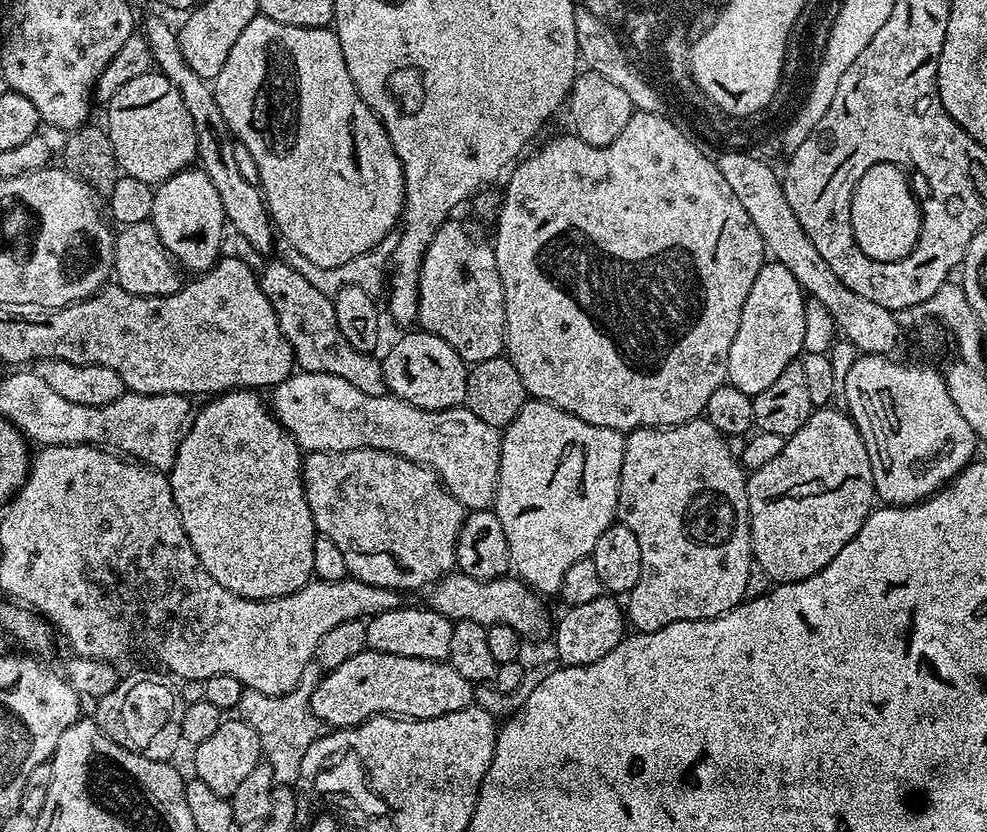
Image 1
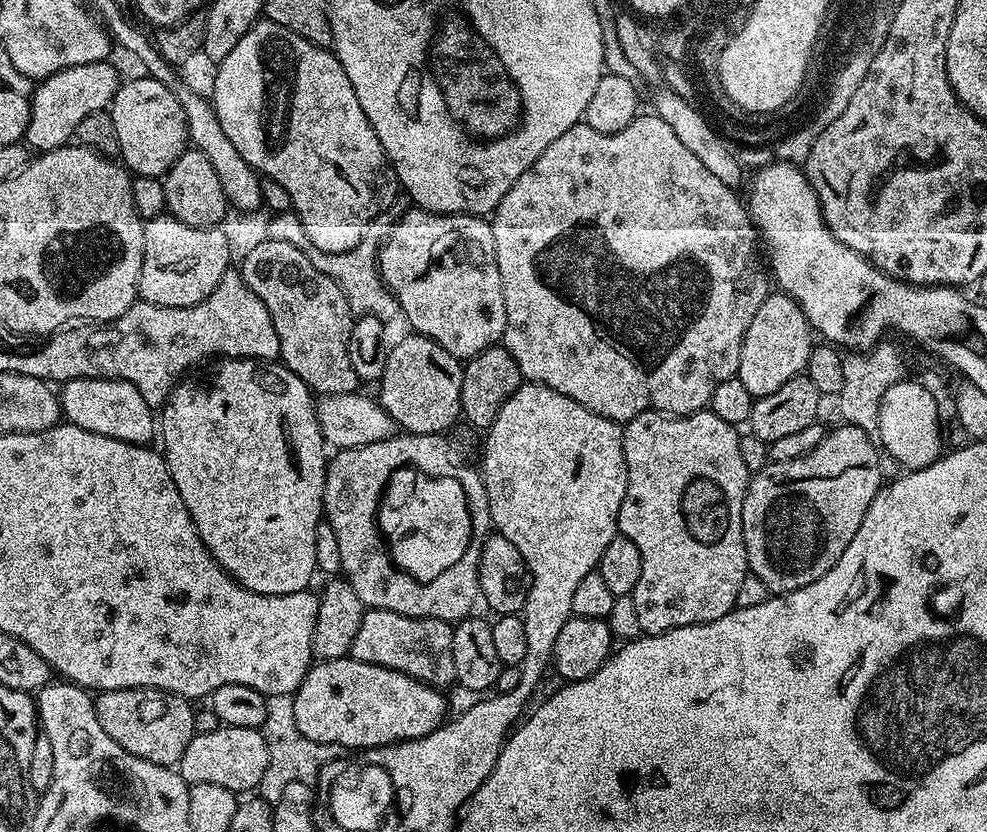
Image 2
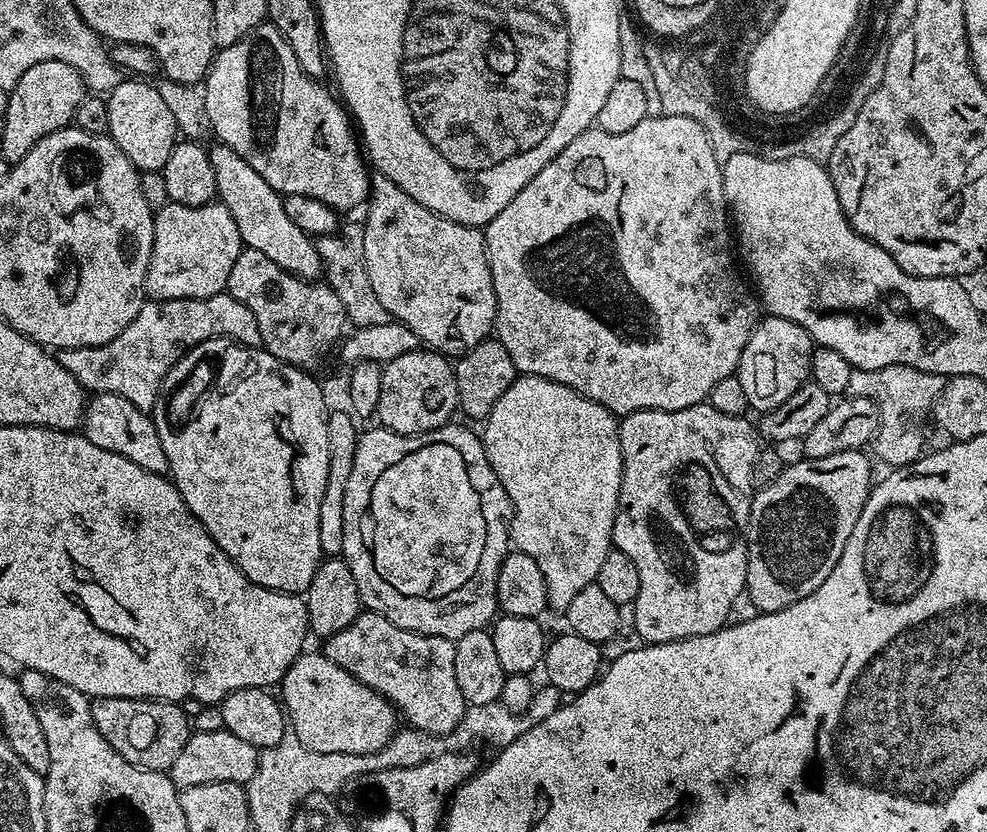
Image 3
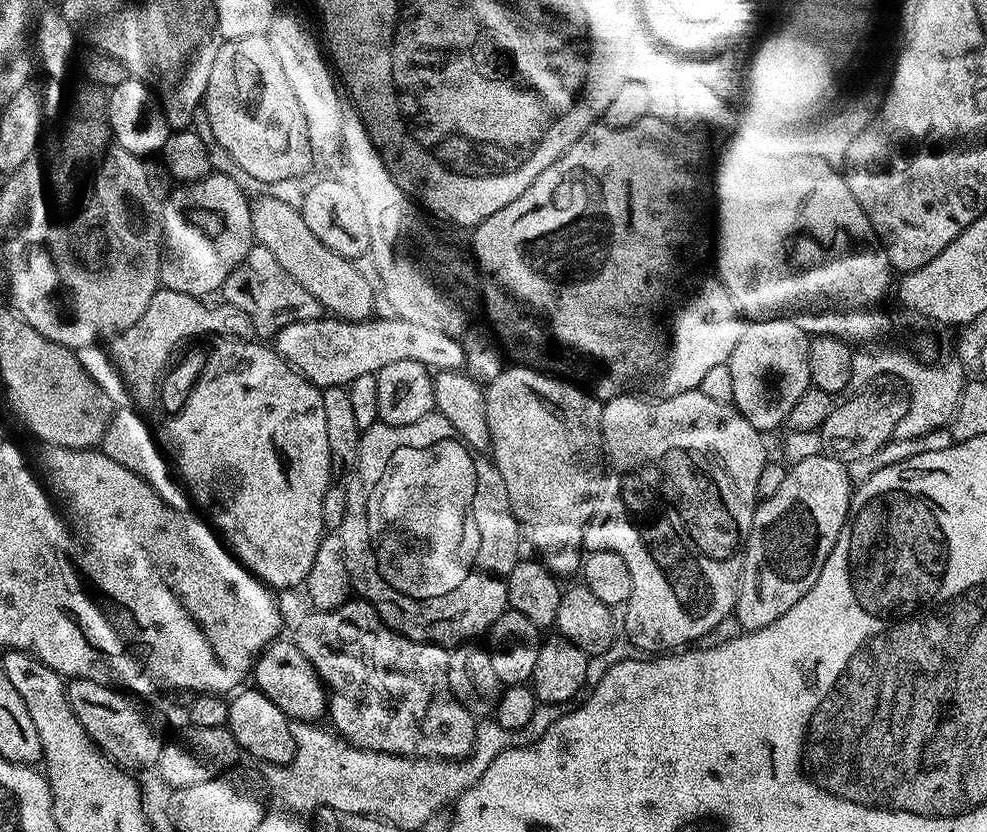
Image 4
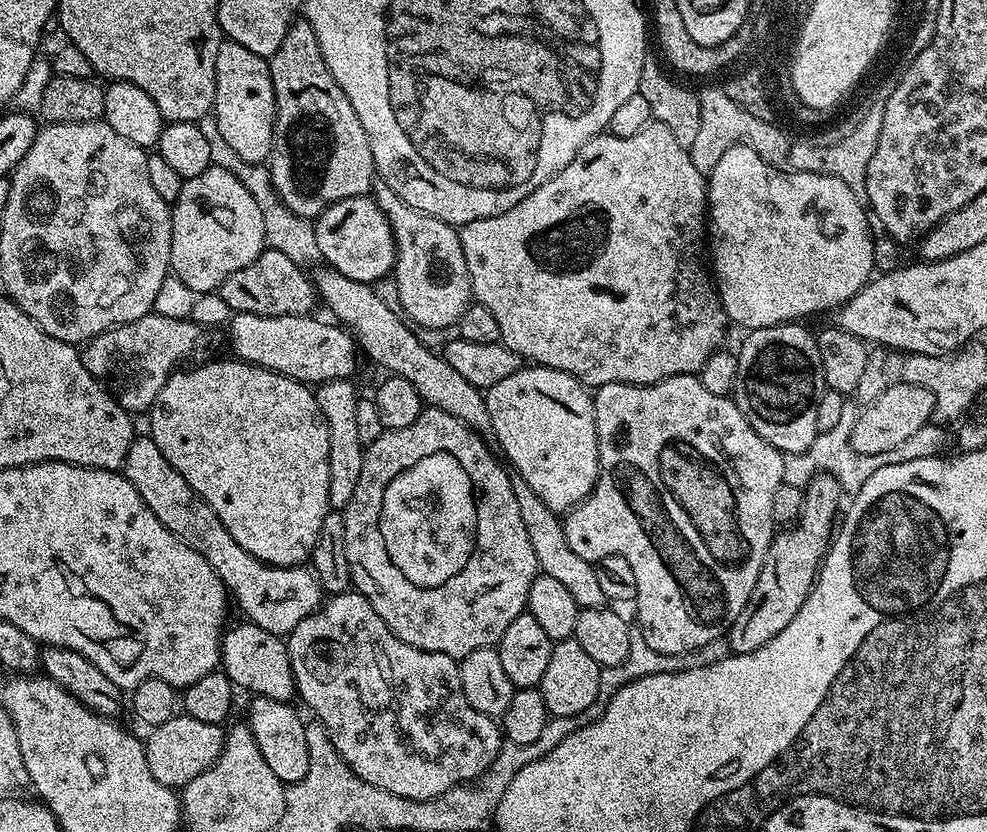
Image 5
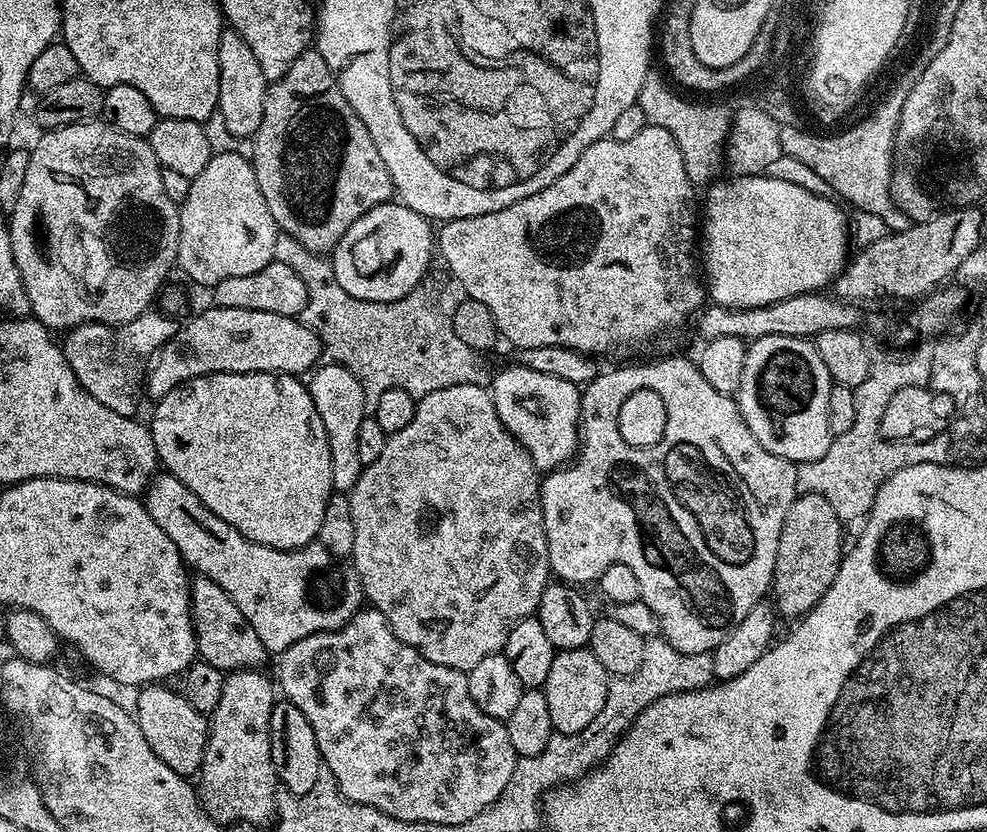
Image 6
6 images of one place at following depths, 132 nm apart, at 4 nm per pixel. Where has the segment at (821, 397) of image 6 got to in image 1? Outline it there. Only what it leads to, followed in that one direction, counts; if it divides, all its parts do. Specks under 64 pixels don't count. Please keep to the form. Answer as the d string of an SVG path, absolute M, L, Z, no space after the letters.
M766 262L762 270L758 270L758 278L754 278L754 286L750 286L750 294L746 294L746 306L742 306L742 322L738 322L738 334L734 334L734 346L730 346L730 362L728 363L727 383L732 384L742 394L757 396L777 380L778 374L786 370L805 351L804 339L808 336L808 316L804 313L806 293L794 274L786 266L777 262Z

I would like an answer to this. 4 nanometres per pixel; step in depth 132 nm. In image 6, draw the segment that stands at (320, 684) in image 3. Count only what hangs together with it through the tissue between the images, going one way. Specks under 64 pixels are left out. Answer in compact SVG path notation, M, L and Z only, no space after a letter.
M197 575L192 585L192 625L196 631L196 651L199 659L210 666L218 666L225 674L238 668L259 669L264 659L270 656L268 649L262 646L262 638L254 634L254 626L246 622L242 610L230 602L226 590L218 586L218 582L210 582L210 578Z

